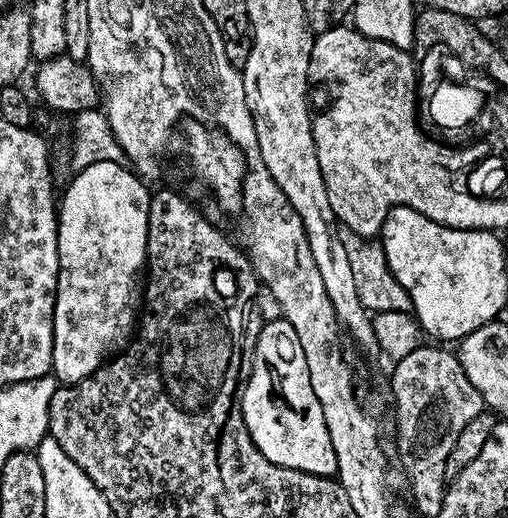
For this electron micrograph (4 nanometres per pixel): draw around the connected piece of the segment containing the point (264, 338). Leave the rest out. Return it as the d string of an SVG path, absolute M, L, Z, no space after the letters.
M276 316L273 322L268 322L261 328L260 335L256 338L256 347L253 350L251 347L250 350L250 370L251 366L252 375L249 378L247 375L246 381L243 383L242 397L239 399L239 403L240 411L244 413L244 423L254 440L254 444L258 448L258 452L262 452L262 456L266 456L266 460L270 460L279 466L294 468L302 472L310 472L311 474L335 475L336 457L334 456L334 448L330 444L330 432L326 428L326 420L322 416L322 404L318 404L318 396L314 396L314 388L310 384L310 372L306 368L306 352L302 352L302 344L298 344L298 332L294 332L292 325L283 316Z

